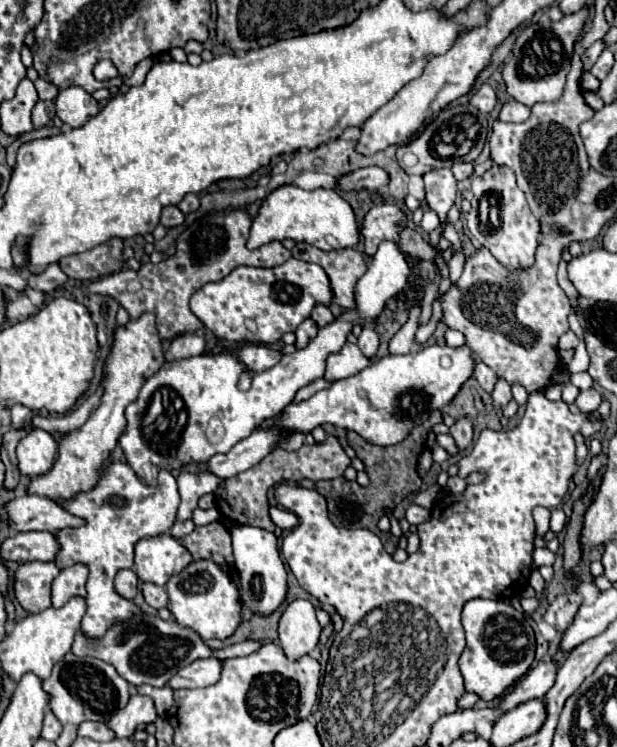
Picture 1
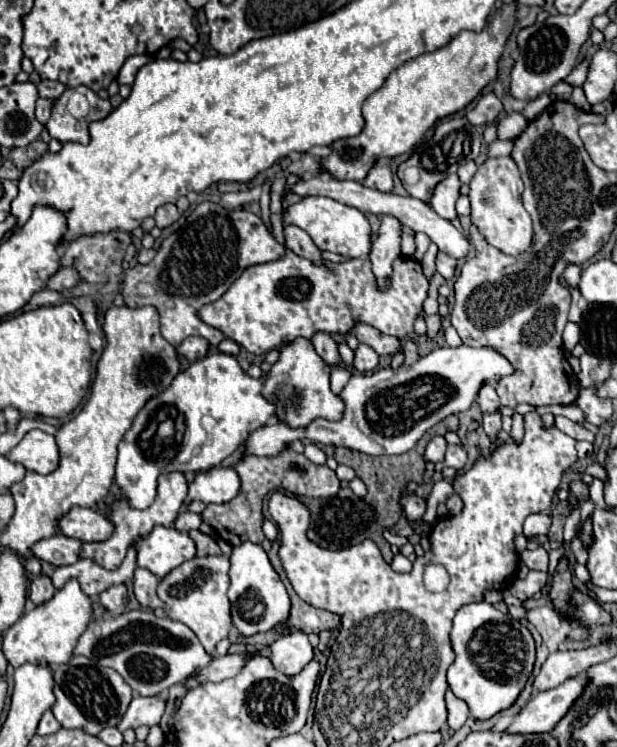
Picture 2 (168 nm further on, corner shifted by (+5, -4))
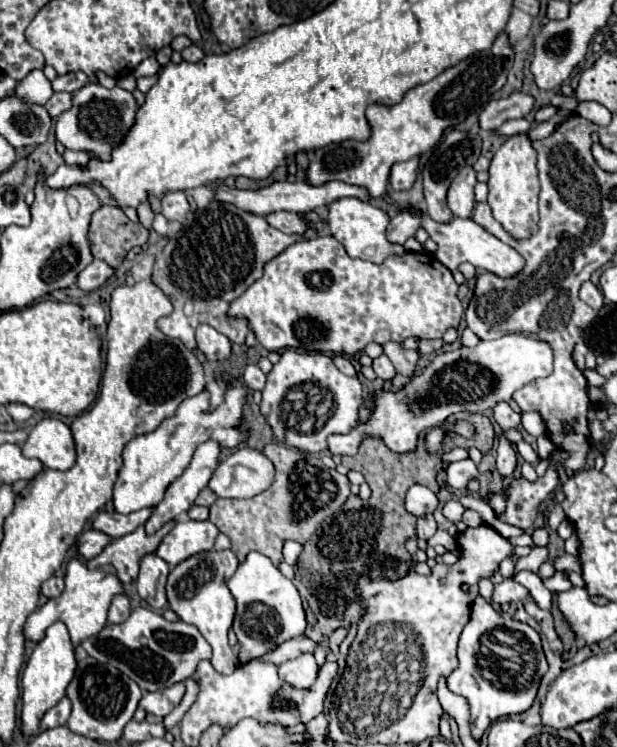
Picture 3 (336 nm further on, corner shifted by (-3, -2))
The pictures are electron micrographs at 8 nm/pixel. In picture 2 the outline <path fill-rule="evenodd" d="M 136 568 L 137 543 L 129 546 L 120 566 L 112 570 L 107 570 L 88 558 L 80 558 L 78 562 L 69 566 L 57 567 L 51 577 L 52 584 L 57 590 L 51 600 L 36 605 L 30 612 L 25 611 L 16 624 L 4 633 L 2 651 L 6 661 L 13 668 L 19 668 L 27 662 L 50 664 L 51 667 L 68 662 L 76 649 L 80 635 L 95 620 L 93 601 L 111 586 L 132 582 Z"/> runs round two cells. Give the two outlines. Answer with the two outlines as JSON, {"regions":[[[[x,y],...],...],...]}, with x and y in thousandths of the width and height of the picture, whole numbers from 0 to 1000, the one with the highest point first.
{"regions":[[[[214,727],[191,760],[173,763],[149,748],[130,747],[126,752],[112,758],[92,759],[83,775],[91,788],[100,787],[110,776],[126,776],[138,795],[156,803],[159,797],[180,784],[214,779],[220,760],[222,727]]],[[[110,776],[100,787],[91,790],[83,803],[58,810],[49,819],[41,818],[26,835],[6,847],[3,871],[10,885],[21,894],[31,894],[44,886],[81,889],[83,893],[110,886],[130,850],[154,830],[151,805],[149,799],[133,790],[126,776]]]]}

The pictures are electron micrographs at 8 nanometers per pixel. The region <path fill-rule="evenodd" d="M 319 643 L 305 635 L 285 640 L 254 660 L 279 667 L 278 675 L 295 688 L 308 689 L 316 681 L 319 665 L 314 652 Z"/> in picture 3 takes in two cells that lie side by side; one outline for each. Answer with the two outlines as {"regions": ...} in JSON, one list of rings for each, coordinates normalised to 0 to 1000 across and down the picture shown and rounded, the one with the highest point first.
{"regions":[[[[488,850],[462,857],[462,859],[451,862],[444,869],[429,873],[428,877],[421,877],[421,880],[415,880],[412,884],[433,886],[452,893],[459,886],[473,885],[475,881],[481,881],[485,876],[494,873],[509,874],[514,865],[517,865],[517,861],[494,854],[494,850]]],[[[494,873],[485,876],[481,881],[475,881],[473,885],[459,886],[455,892],[452,892],[451,904],[478,921],[499,922],[506,920],[506,916],[512,912],[515,896],[517,890],[514,889],[509,874]]]]}

